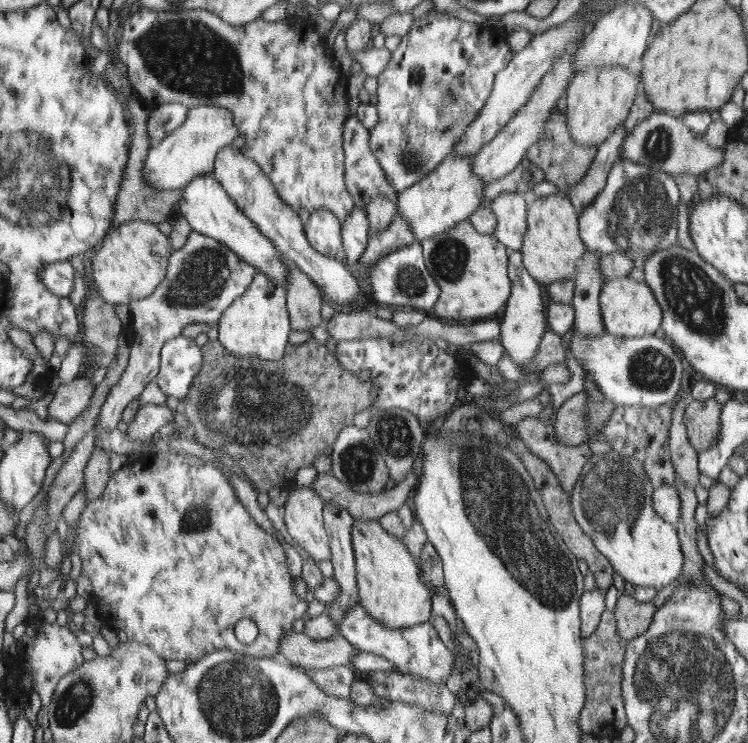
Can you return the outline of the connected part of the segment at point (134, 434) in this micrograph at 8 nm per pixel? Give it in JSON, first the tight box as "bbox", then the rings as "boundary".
{"bbox":[128,404,173,442],"boundary":[[[144,404],[135,415],[132,423],[128,425],[129,440],[132,442],[145,441],[158,436],[158,430],[173,421],[173,413],[166,404]]]}

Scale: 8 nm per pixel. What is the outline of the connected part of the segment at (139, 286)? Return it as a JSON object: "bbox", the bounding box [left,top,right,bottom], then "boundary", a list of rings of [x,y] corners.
{"bbox":[91,221,170,305],"boundary":[[[124,221],[114,229],[109,229],[91,259],[92,274],[100,296],[113,305],[129,304],[130,301],[150,296],[164,280],[170,254],[170,240],[158,230],[156,223]]]}

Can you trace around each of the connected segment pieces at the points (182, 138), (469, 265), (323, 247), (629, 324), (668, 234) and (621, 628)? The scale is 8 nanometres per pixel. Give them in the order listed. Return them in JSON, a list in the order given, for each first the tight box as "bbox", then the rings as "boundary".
[{"bbox":[142,105,239,191],"boundary":[[[204,105],[188,109],[186,122],[164,137],[162,142],[151,146],[142,172],[146,183],[160,191],[176,190],[185,187],[198,175],[213,172],[216,155],[223,147],[230,145],[239,133],[229,108]]]},{"bbox":[419,220,510,320],"boundary":[[[469,220],[459,222],[443,233],[419,242],[426,256],[427,269],[440,286],[439,300],[430,314],[438,318],[486,320],[507,304],[510,294],[508,252],[493,235],[480,234]]]},{"bbox":[304,207,342,257],"boundary":[[[322,207],[310,212],[308,222],[304,224],[304,234],[316,251],[331,257],[336,256],[342,248],[340,228],[340,218],[330,209]]]},{"bbox":[600,276,663,338],"boundary":[[[629,276],[618,277],[604,282],[600,293],[600,307],[603,310],[604,329],[619,337],[638,338],[654,335],[661,327],[663,310],[660,308],[652,289],[644,282]]]},{"bbox":[578,160,680,270],"boundary":[[[617,160],[608,173],[604,189],[578,214],[580,238],[588,246],[588,252],[600,256],[622,252],[626,258],[632,258],[636,270],[644,270],[645,259],[650,254],[678,244],[680,200],[676,178],[649,166]]]},{"bbox":[614,594,657,641],"boundary":[[[619,594],[619,598],[614,608],[617,630],[629,641],[644,634],[652,623],[657,606],[653,602],[636,602],[634,596]]]}]

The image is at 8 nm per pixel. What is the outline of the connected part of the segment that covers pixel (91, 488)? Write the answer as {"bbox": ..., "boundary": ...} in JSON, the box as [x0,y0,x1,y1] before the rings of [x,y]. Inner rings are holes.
{"bbox":[84,447,111,506],"boundary":[[[95,447],[90,455],[90,461],[84,467],[84,479],[86,496],[86,506],[90,501],[101,497],[107,489],[107,484],[111,479],[109,453],[100,447]]]}

